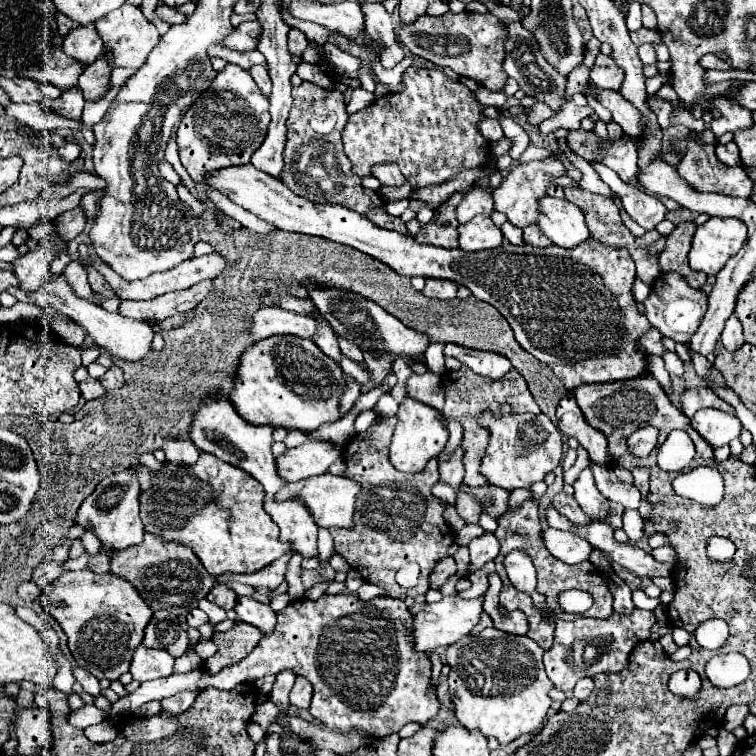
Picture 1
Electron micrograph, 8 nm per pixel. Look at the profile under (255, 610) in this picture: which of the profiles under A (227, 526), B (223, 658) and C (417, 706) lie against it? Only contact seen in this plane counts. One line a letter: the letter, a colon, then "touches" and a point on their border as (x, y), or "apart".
A: apart
B: touches (252, 624)
C: touches (273, 626)

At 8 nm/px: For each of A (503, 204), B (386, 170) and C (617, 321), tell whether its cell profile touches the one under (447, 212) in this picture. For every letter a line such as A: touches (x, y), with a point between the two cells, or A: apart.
A: apart
B: apart
C: touches (435, 245)

